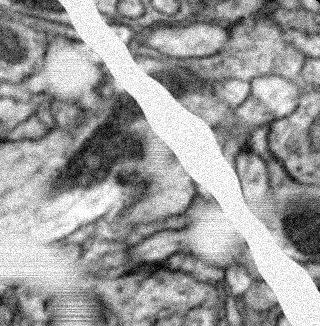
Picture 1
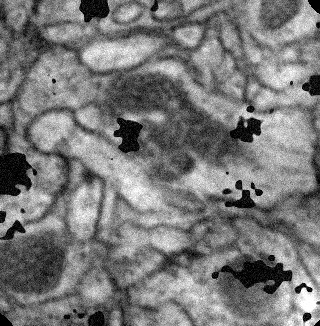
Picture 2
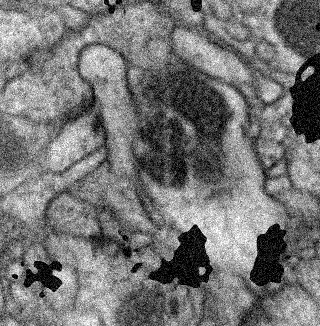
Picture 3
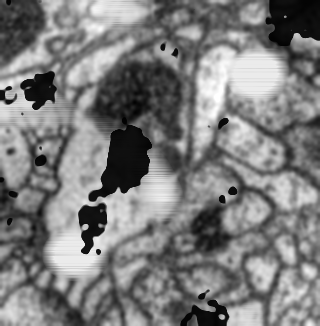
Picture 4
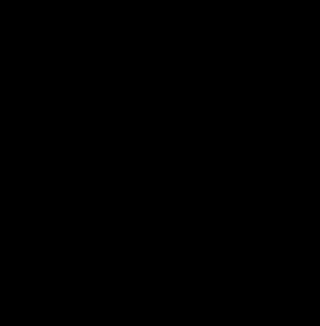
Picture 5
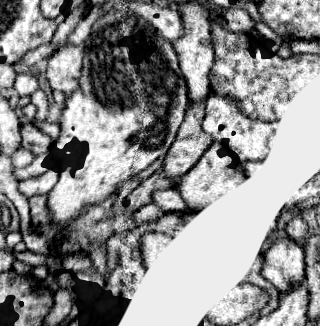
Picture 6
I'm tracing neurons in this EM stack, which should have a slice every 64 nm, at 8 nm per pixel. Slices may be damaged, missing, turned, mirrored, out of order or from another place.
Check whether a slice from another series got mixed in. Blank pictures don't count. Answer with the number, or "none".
none

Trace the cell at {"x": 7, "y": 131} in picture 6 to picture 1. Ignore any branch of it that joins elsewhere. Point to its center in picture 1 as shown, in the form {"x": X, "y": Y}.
{"x": 9, "y": 113}

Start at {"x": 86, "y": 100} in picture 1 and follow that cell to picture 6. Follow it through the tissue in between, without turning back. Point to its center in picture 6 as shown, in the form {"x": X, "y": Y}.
{"x": 0, "y": 75}

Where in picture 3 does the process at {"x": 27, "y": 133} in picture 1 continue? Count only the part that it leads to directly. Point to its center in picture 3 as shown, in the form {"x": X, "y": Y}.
{"x": 279, "y": 185}

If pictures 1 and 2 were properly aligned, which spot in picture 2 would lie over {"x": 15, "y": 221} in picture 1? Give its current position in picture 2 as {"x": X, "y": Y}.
{"x": 294, "y": 181}

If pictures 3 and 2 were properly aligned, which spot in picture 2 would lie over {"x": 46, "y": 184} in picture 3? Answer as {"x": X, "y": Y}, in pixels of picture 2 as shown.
{"x": 91, "y": 256}

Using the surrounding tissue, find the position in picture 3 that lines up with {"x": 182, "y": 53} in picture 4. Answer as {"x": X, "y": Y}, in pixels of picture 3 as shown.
{"x": 137, "y": 53}

